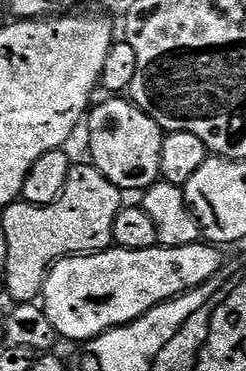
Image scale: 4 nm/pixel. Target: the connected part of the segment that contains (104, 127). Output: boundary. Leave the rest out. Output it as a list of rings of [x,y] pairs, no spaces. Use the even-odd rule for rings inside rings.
[[[111,95],[103,100],[107,101],[101,102],[99,106],[96,104],[85,117],[87,145],[91,148],[90,164],[120,191],[145,190],[160,180],[161,143],[165,130],[126,96]]]

